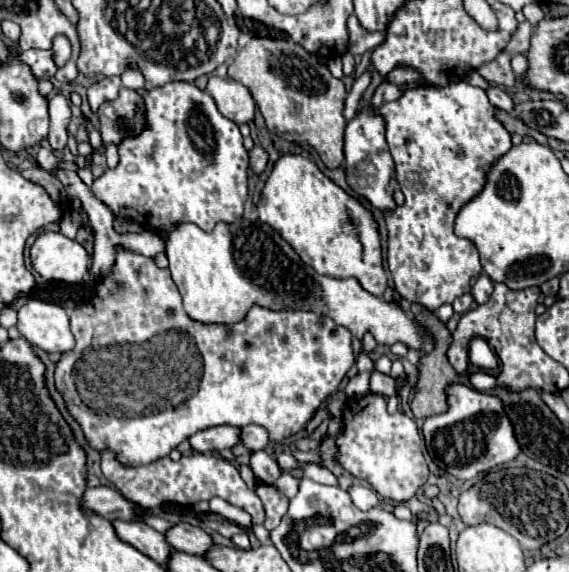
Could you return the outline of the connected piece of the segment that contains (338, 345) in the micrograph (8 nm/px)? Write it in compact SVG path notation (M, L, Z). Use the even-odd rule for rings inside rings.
M119 251L113 271L97 281L93 299L87 305L77 307L71 313L71 331L75 335L77 345L75 345L73 351L63 353L61 361L57 363L55 383L57 383L57 387L61 383L61 391L63 391L63 397L67 401L67 407L75 415L75 419L81 423L81 429L83 429L87 441L97 451L109 447L111 451L115 451L119 455L119 461L125 463L125 465L153 463L159 457L169 455L171 449L175 449L179 443L183 443L185 439L189 439L197 431L209 429L209 427L215 427L215 425L245 427L249 423L255 423L255 425L261 425L269 431L271 441L281 441L285 437L291 437L291 435L299 433L311 421L313 413L321 407L321 403L331 393L337 391L337 387L345 379L347 371L355 363L349 329L335 325L329 317L319 317L317 313L269 311L269 309L263 309L263 307L253 307L243 321L233 323L233 325L203 325L203 323L197 323L185 313L185 309L181 305L181 295L179 295L171 275L169 275L169 269L159 269L153 263L153 259L137 255L137 253L129 253L129 251Z

